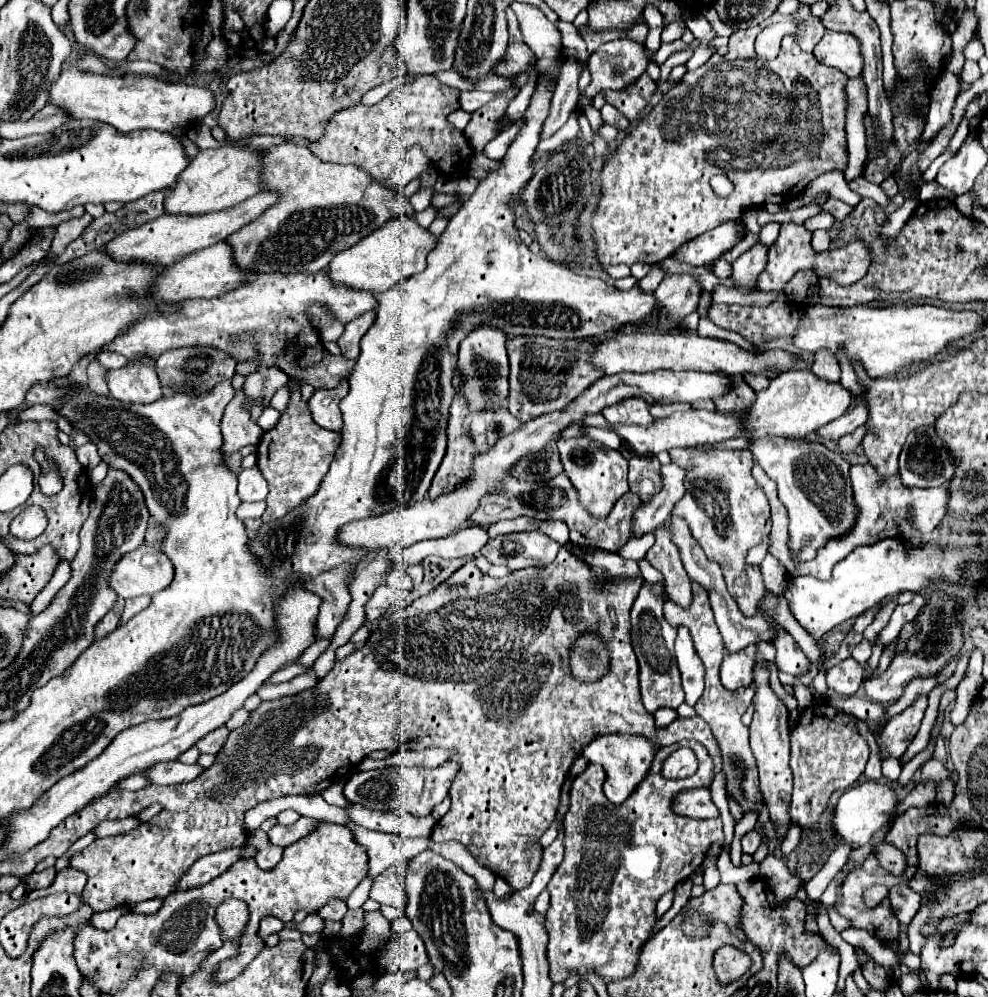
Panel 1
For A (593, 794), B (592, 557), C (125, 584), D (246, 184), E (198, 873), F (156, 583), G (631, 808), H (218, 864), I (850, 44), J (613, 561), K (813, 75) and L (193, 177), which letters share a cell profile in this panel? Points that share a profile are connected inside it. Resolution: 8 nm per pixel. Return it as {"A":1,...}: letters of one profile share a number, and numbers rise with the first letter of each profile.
{"A":1,"B":2,"C":3,"D":4,"E":5,"F":3,"G":1,"H":5,"I":6,"J":2,"K":7,"L":4}

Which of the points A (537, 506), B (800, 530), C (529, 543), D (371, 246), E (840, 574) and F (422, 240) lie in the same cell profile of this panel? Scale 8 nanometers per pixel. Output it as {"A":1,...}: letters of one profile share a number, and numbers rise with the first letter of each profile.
{"A":1,"B":2,"C":3,"D":4,"E":5,"F":4}

